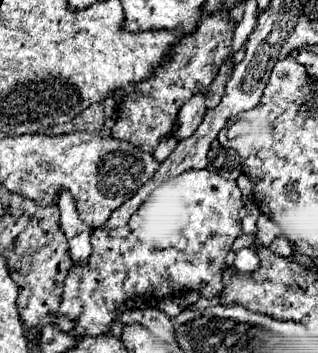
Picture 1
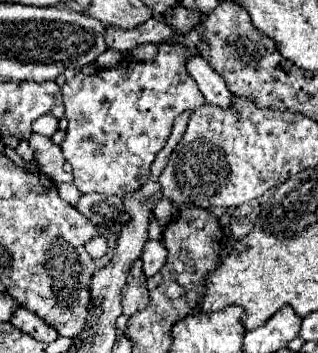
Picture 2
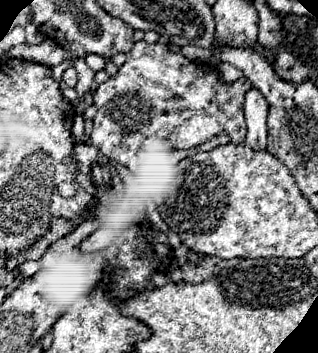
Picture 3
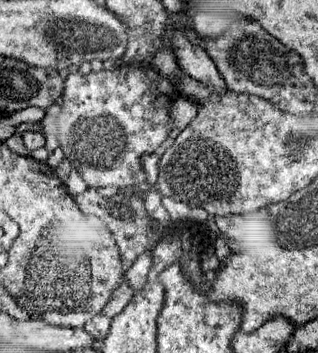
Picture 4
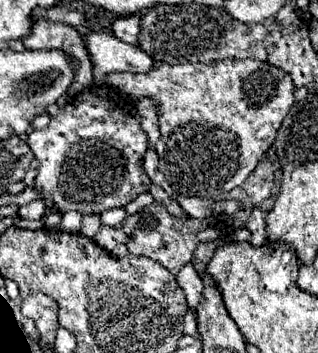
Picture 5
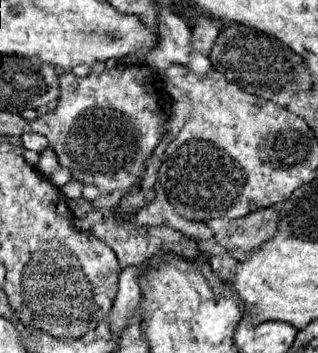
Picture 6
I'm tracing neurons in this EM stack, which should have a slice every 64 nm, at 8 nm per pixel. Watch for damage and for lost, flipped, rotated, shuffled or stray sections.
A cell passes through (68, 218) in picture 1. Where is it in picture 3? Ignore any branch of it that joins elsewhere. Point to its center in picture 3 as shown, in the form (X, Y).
(256, 107)

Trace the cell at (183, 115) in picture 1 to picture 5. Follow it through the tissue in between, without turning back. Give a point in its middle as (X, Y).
(192, 282)

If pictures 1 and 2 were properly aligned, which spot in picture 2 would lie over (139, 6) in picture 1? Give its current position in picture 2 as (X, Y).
(228, 332)

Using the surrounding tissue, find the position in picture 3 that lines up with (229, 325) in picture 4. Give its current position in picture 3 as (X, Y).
(135, 339)

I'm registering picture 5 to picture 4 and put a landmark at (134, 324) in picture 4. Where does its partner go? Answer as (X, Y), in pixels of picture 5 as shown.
(211, 319)

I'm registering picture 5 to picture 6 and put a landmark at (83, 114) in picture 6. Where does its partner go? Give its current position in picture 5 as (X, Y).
(63, 159)

